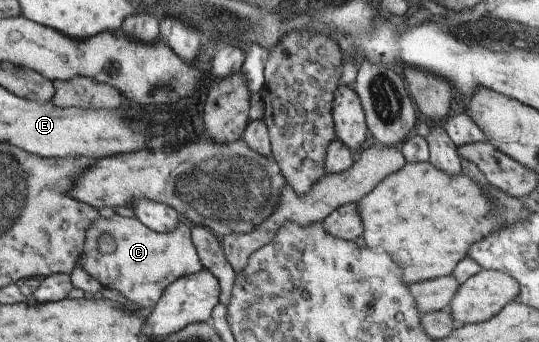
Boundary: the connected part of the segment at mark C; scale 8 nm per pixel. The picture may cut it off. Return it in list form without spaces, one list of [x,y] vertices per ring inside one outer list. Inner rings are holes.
[[[115,214],[110,219],[98,217],[86,231],[86,238],[81,253],[83,269],[92,275],[92,278],[98,279],[103,288],[117,289],[123,293],[125,299],[135,301],[139,308],[155,305],[163,290],[177,278],[194,274],[203,268],[197,257],[195,248],[190,240],[190,230],[185,225],[179,223],[175,231],[159,233],[145,227],[137,218],[126,218]],[[107,234],[115,242],[115,251],[108,254],[99,253],[97,249],[98,239]]]

